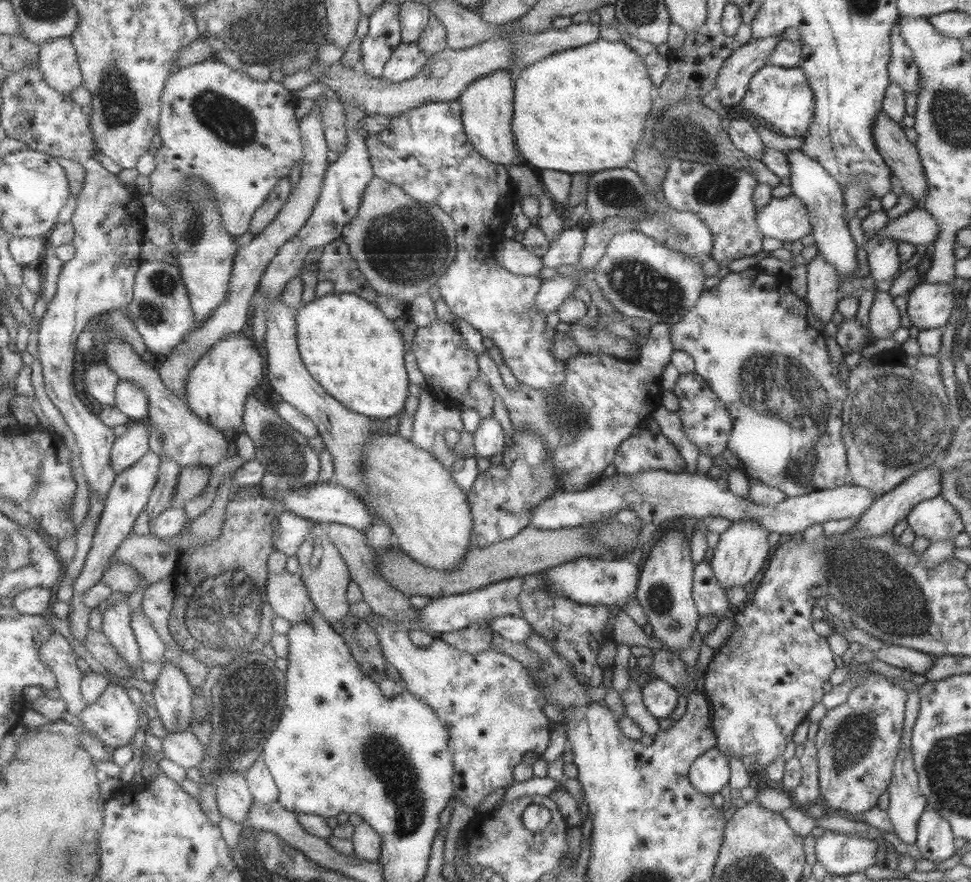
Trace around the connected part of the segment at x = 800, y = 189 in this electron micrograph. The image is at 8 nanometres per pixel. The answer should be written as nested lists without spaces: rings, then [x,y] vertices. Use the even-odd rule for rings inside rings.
[[[785,150],[785,157],[789,163],[789,177],[786,183],[790,186],[790,194],[797,196],[811,220],[811,233],[818,254],[825,258],[827,264],[831,264],[837,272],[838,282],[852,280],[853,270],[856,270],[855,243],[847,229],[847,223],[843,221],[843,193],[841,186],[834,178],[831,178],[823,166],[815,162],[813,158],[805,156],[801,150]]]

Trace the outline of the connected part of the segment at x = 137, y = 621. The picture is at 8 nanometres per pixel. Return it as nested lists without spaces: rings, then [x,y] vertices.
[[[141,606],[132,614],[132,627],[141,645],[143,661],[162,662],[167,652],[166,642],[161,638],[158,630],[151,625],[144,611],[145,608]]]

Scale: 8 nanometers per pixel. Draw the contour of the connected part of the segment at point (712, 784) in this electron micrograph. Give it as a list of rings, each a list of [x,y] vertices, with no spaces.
[[[717,747],[707,749],[691,763],[688,770],[691,786],[701,794],[715,794],[728,784],[729,760]]]

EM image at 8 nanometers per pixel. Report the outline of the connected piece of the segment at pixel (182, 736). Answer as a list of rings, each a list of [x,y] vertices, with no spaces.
[[[189,728],[185,731],[169,733],[161,743],[165,757],[177,765],[187,768],[201,768],[206,748],[201,739]]]

